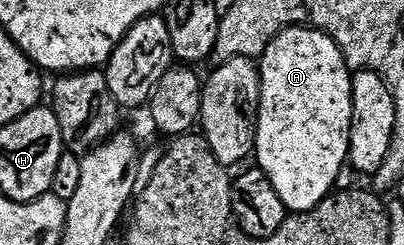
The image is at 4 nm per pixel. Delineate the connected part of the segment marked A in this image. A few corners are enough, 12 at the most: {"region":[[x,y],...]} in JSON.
{"region":[[327,32],[260,58],[256,164],[287,213],[348,164],[352,70]]}

